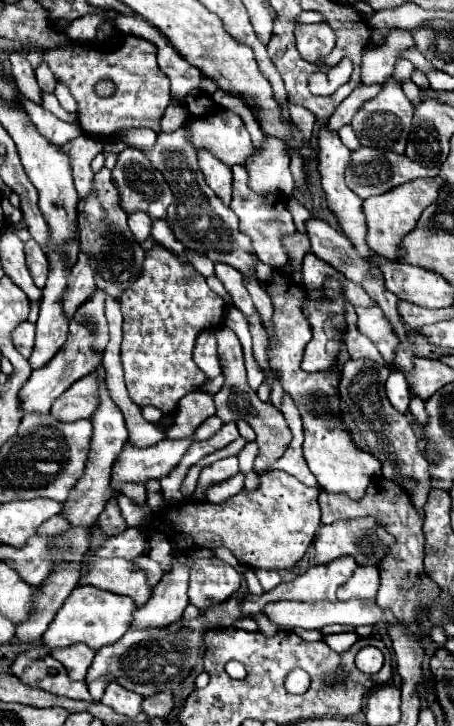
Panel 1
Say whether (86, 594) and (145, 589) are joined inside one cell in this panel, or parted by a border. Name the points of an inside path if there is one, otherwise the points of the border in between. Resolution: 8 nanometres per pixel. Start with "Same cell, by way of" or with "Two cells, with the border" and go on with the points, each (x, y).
Two cells, with the border (79, 584), (93, 585), (110, 591), (110, 593), (129, 597), (139, 608)

